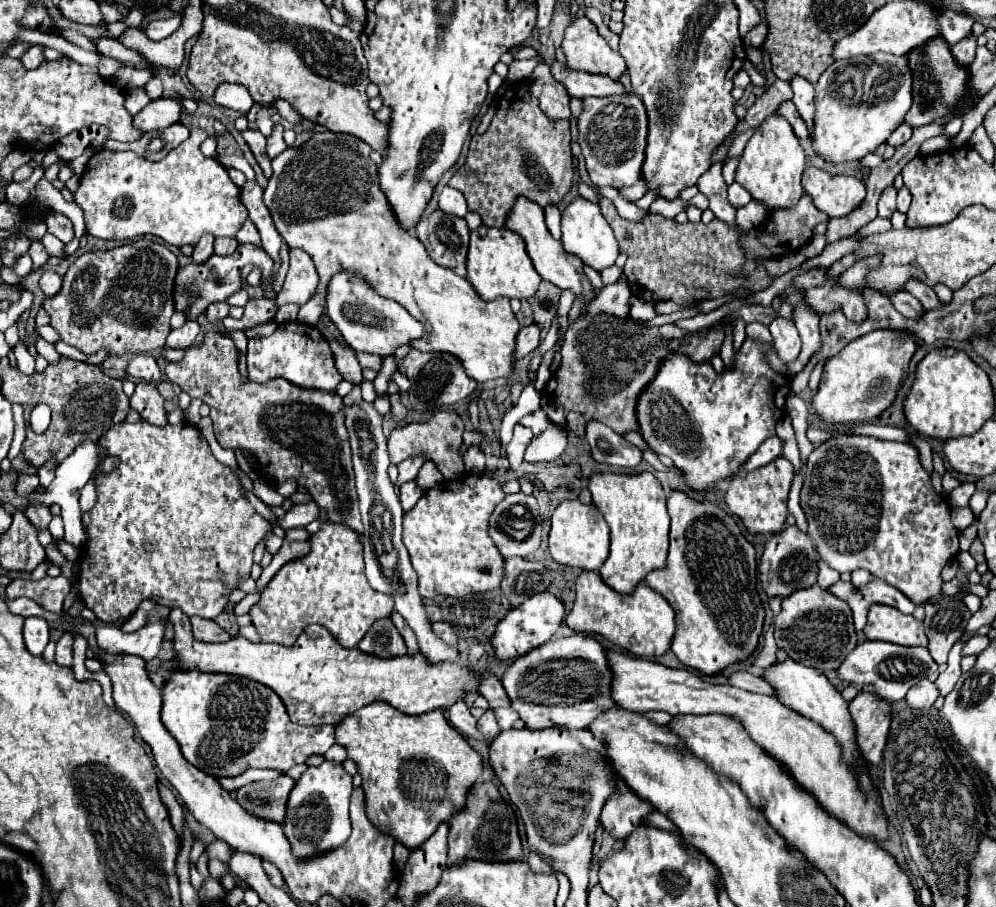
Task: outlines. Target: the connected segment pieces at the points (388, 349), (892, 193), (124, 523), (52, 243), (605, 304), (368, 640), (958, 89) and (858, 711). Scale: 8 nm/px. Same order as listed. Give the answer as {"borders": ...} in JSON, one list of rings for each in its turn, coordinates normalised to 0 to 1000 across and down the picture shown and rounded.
{"borders":[[[[347,297],[333,303],[333,310],[329,310],[327,345],[351,378],[351,383],[355,383],[357,387],[378,389],[382,394],[396,391],[396,385],[400,380],[412,378],[414,374],[426,369],[422,354],[418,354],[400,332],[382,327],[373,316],[369,316],[369,310],[365,310],[357,301],[347,301]]],[[[894,204],[894,206],[888,208],[888,213],[884,215],[882,237],[884,237],[884,239],[894,239],[898,233],[900,233],[900,206]]],[[[124,464],[124,466],[114,469],[112,473],[108,473],[108,477],[102,484],[104,486],[100,486],[100,488],[102,488],[104,497],[108,502],[118,502],[122,510],[120,510],[120,517],[114,517],[110,524],[94,521],[96,539],[98,539],[98,555],[96,555],[96,559],[90,566],[82,568],[82,577],[86,581],[86,592],[88,592],[86,594],[86,610],[82,610],[80,616],[78,616],[78,621],[80,621],[80,658],[82,658],[84,667],[88,671],[92,671],[96,676],[96,680],[100,685],[104,685],[104,687],[116,687],[116,685],[129,680],[149,658],[155,658],[155,663],[159,667],[181,669],[189,680],[199,678],[199,680],[205,680],[205,682],[217,682],[217,678],[227,669],[229,654],[237,647],[239,638],[251,636],[253,607],[255,607],[257,599],[265,592],[265,588],[273,581],[273,577],[267,574],[263,568],[259,568],[255,563],[255,559],[243,546],[243,535],[241,535],[239,526],[235,524],[235,519],[231,515],[223,513],[219,506],[215,506],[207,484],[199,475],[199,471],[193,469],[193,466],[157,471],[157,469],[151,469],[147,464],[135,466],[135,469]]],[[[47,256],[41,264],[41,267],[44,270],[48,281],[52,281],[52,283],[58,283],[58,286],[62,287],[65,286],[65,269],[57,264],[54,259]]],[[[629,312],[608,314],[590,334],[590,345],[610,345],[616,350],[631,350],[633,325],[635,325],[635,321],[631,319]]],[[[384,680],[378,685],[365,700],[365,705],[359,709],[359,716],[365,720],[373,720],[380,724],[396,724],[396,722],[408,722],[406,705],[402,702],[400,693],[394,689],[392,680]]],[[[936,41],[936,45],[930,45],[924,50],[924,54],[916,54],[916,58],[910,58],[912,74],[916,76],[916,120],[910,125],[910,136],[916,140],[932,138],[944,129],[950,129],[954,120],[972,118],[978,120],[982,109],[976,109],[972,103],[972,74],[964,72],[958,61],[954,58],[954,50],[946,41]]],[[[863,762],[853,773],[853,788],[859,799],[859,819],[871,843],[882,843],[894,806],[896,779],[886,768]]]]}

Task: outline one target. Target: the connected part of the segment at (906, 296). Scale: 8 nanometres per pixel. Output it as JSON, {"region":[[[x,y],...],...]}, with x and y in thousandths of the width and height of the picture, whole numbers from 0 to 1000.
{"region":[[[904,321],[904,323],[896,323],[896,327],[892,327],[896,332],[896,336],[900,338],[900,343],[904,343],[908,350],[914,350],[914,352],[920,352],[928,341],[924,336],[924,332],[920,327],[916,327],[914,323],[910,321]]]}

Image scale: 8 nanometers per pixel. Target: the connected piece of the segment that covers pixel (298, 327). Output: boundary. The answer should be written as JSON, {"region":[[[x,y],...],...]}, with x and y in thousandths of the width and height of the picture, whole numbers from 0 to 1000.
{"region":[[[299,354],[281,358],[271,372],[255,372],[249,376],[249,416],[251,420],[285,416],[295,424],[331,433],[337,431],[337,424],[343,418],[335,405],[335,394],[325,369],[313,358],[303,358]]]}

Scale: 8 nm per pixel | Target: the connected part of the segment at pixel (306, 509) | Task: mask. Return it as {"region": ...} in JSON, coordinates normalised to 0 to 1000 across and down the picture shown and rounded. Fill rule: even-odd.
{"region":[[[311,552],[305,557],[295,557],[283,572],[279,572],[279,577],[283,579],[283,583],[293,583],[293,581],[305,581],[315,572],[319,572],[319,557]]]}

